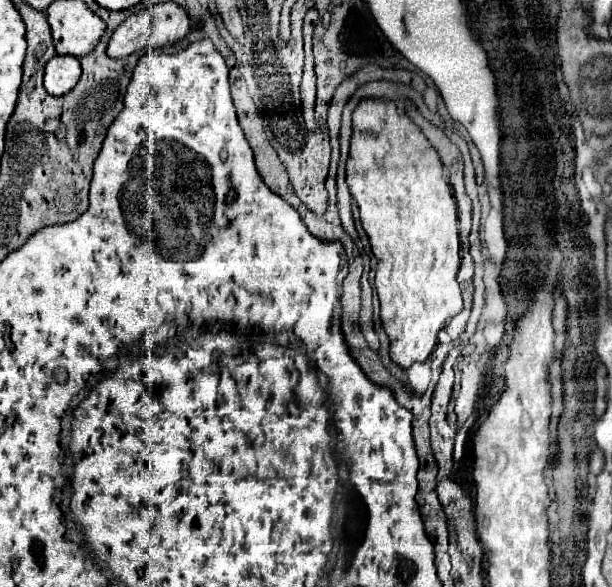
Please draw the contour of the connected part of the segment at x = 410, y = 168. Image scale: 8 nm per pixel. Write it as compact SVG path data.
M362 98L352 114L352 140L346 162L346 182L360 208L360 222L378 260L374 286L380 298L380 318L390 336L390 356L400 368L424 362L434 346L438 330L462 310L462 294L456 282L460 268L460 238L456 200L438 152L424 132L392 100Z

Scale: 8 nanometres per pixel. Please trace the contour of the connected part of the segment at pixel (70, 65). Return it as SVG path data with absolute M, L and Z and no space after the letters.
M54 56L44 68L44 88L48 94L64 96L80 80L82 68L80 62L72 56Z

